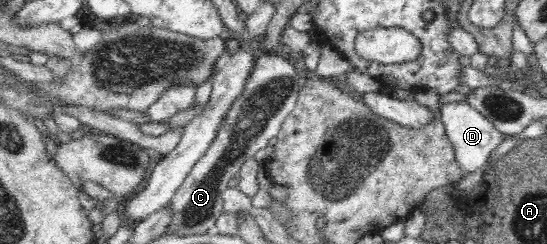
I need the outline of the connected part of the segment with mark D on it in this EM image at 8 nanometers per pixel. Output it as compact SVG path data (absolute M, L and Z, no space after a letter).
M466 100L442 103L441 114L440 121L445 125L445 132L454 148L454 158L462 177L482 169L490 157L490 151L494 151L504 141L504 134L493 126L494 120L476 111Z

